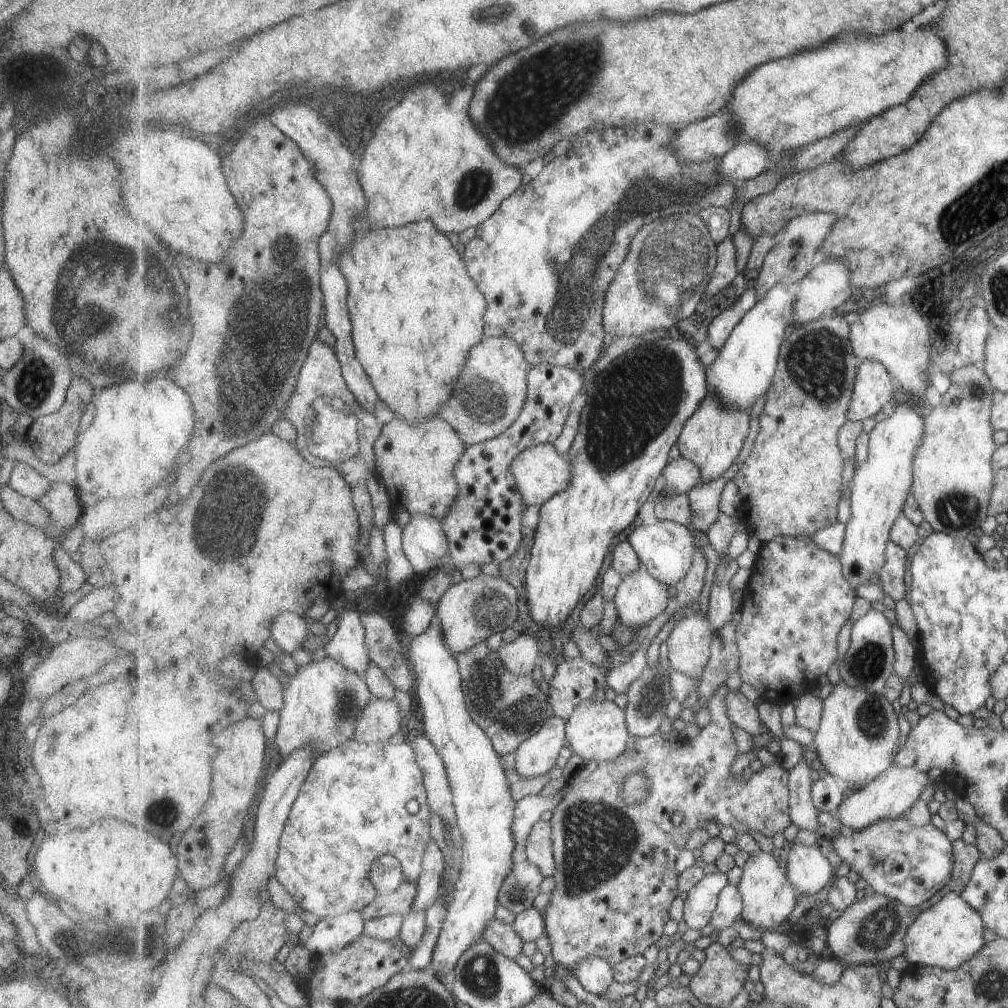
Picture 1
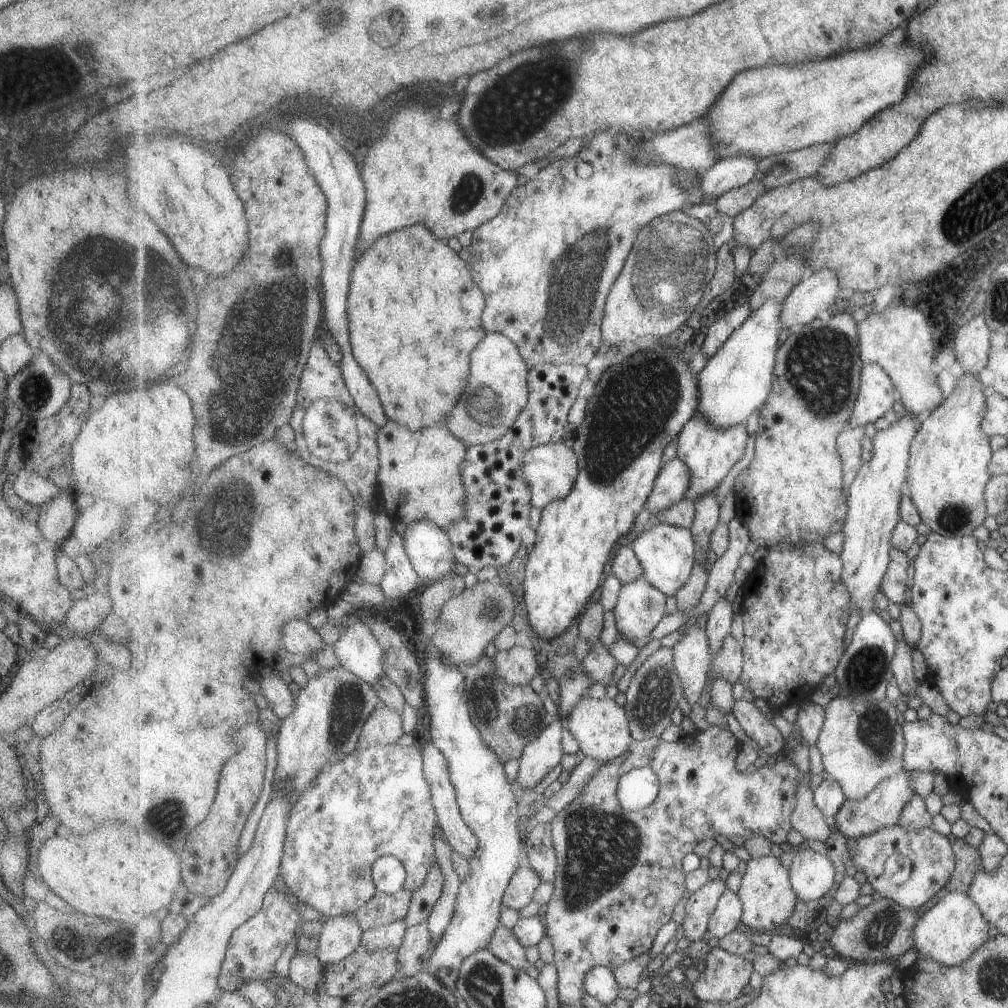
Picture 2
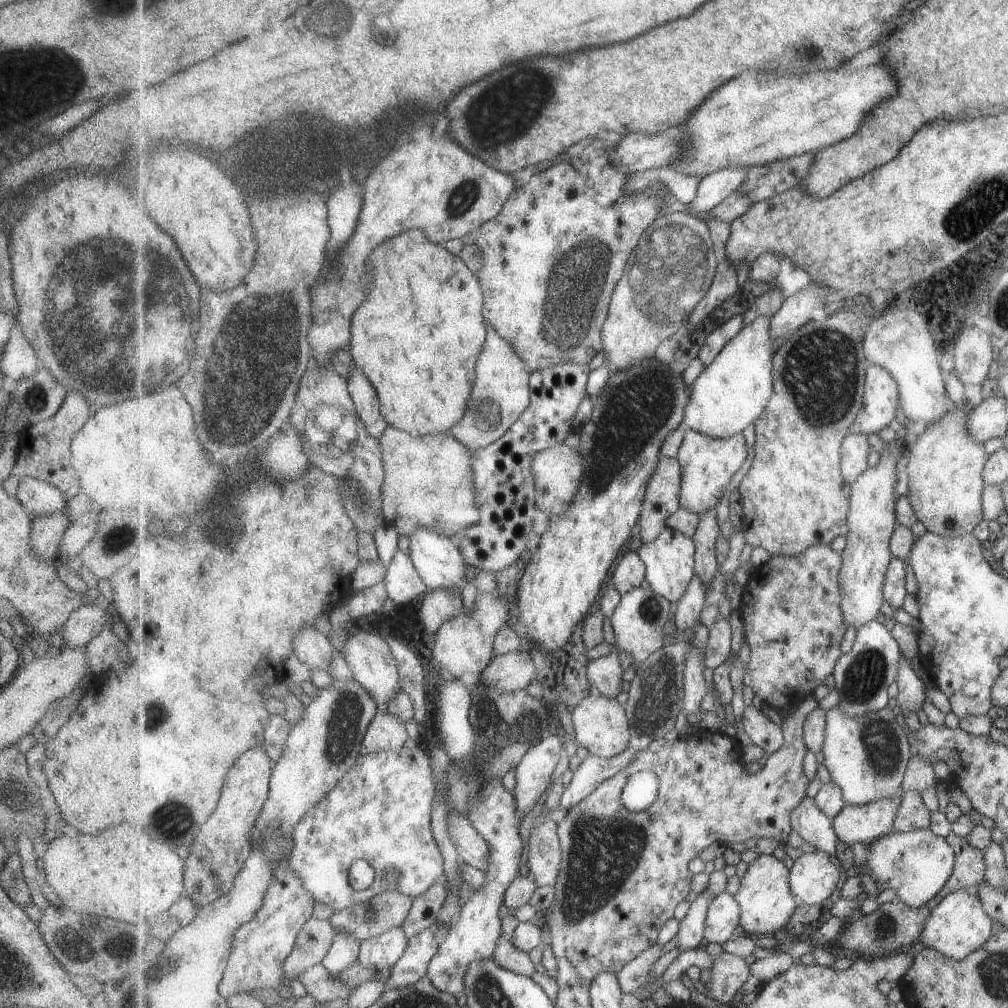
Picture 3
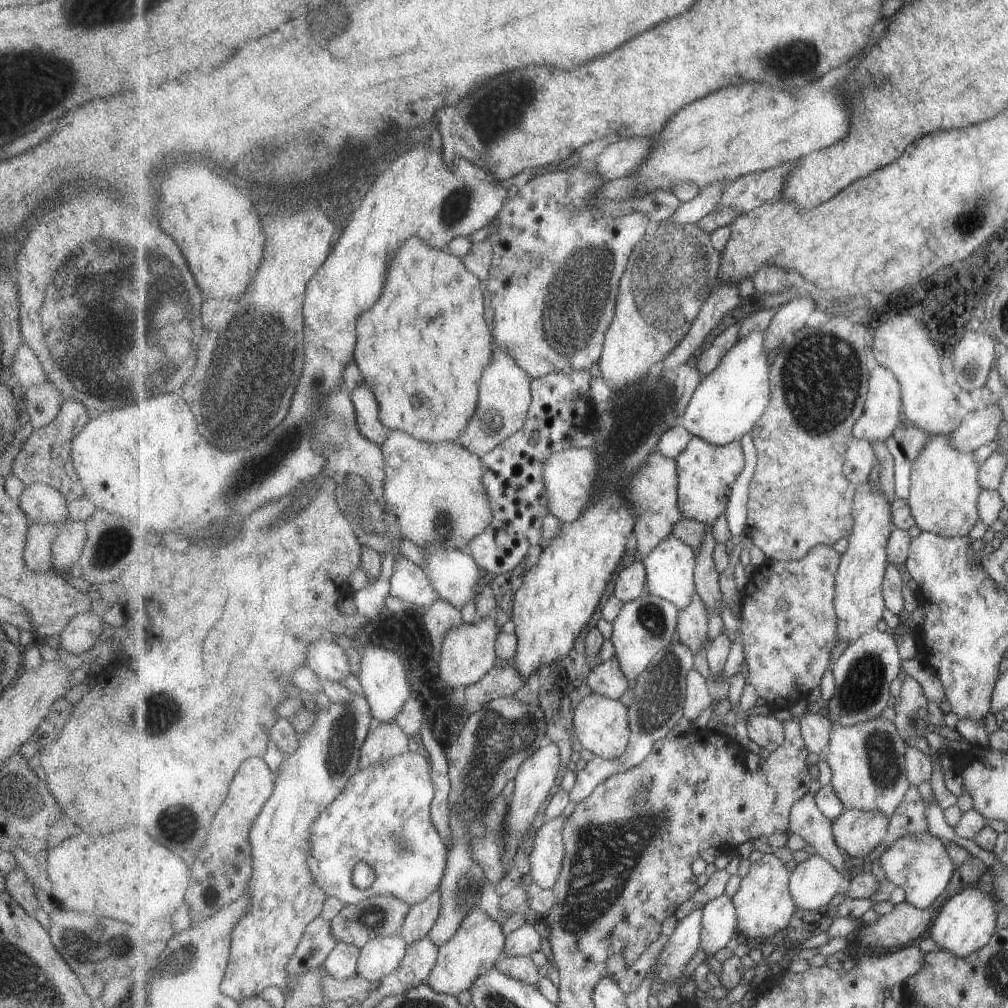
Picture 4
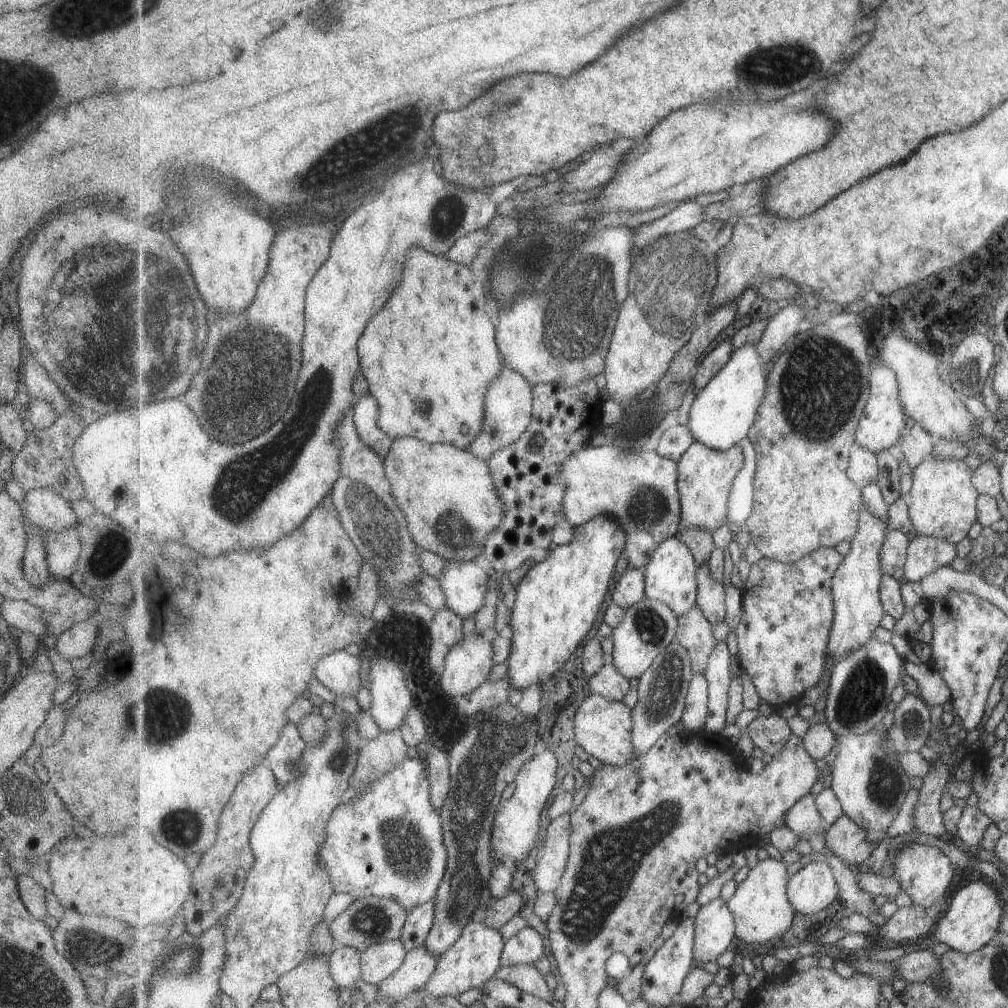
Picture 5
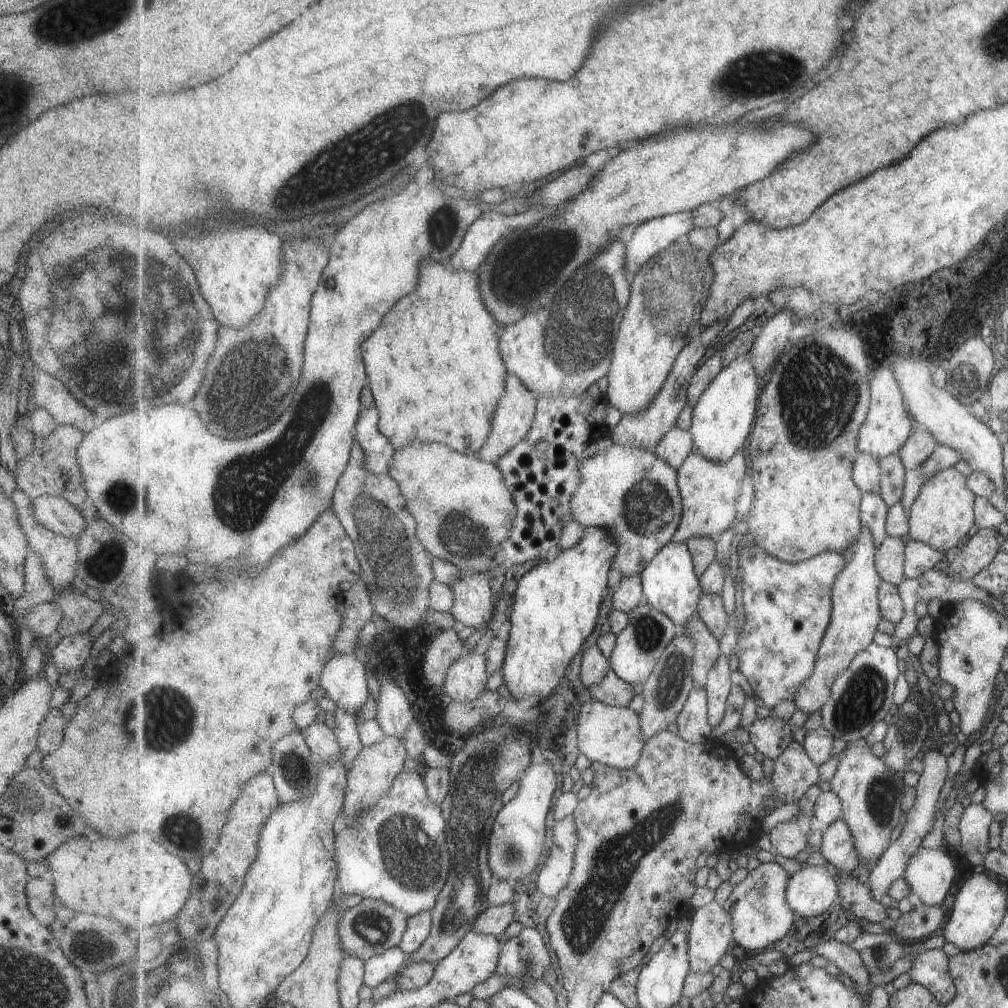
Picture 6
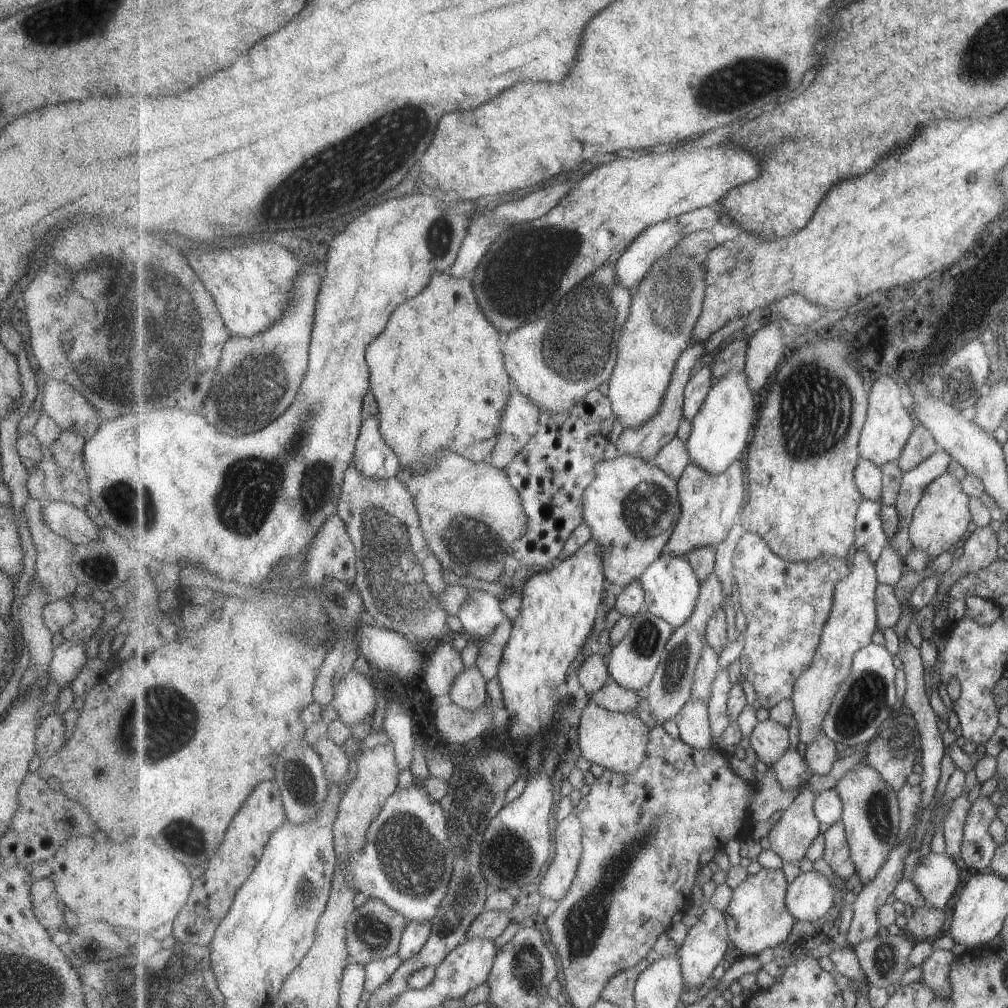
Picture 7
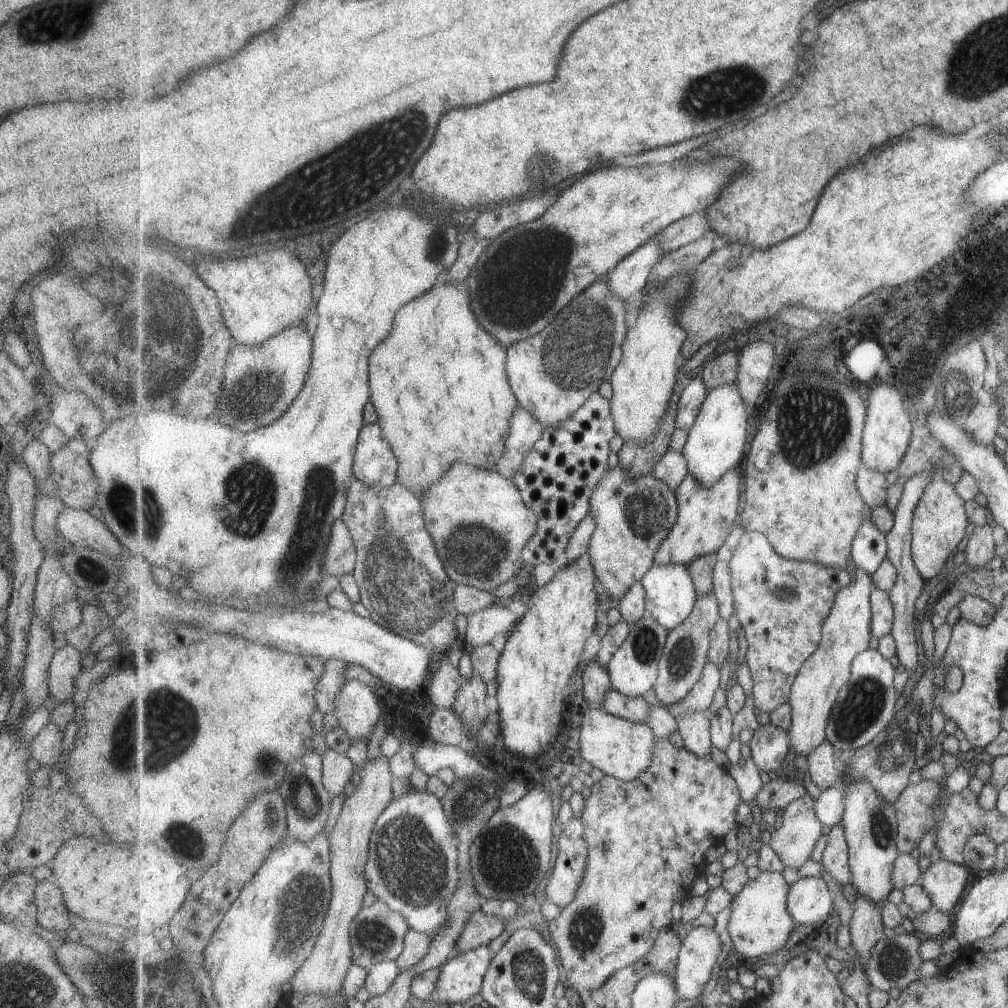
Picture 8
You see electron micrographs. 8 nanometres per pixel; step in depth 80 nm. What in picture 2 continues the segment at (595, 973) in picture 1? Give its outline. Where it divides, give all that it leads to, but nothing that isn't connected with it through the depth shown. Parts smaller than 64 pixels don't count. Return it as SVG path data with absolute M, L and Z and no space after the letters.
M598 965L591 968L583 986L586 987L590 996L597 998L597 1001L605 1004L605 1006L609 1006L611 1002L620 998L620 985L616 980L613 969L607 966Z

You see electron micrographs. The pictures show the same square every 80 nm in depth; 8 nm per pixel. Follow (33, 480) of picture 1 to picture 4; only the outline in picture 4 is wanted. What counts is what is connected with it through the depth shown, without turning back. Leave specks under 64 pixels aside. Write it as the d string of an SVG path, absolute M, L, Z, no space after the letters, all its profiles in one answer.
M33 483L27 485L17 501L29 524L63 525L67 522L68 514L64 496L46 484Z

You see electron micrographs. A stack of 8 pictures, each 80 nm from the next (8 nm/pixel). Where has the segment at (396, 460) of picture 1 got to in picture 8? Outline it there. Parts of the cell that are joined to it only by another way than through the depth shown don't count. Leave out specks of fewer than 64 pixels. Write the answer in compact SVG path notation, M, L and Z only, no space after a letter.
M455 461L454 465L447 471L447 474L443 477L441 482L437 483L437 486L430 486L429 489L425 490L421 494L420 498L424 506L424 515L426 518L427 528L435 539L435 544L438 546L440 557L442 558L443 564L446 566L447 572L450 574L450 578L459 585L471 585L477 587L482 591L495 590L497 586L509 582L509 580L519 581L517 574L519 574L519 563L523 562L522 552L527 546L527 543L531 540L531 537L537 532L538 529L538 514L535 514L534 510L531 510L530 506L523 500L522 490L516 485L514 479L503 476L500 471L482 469L463 461Z

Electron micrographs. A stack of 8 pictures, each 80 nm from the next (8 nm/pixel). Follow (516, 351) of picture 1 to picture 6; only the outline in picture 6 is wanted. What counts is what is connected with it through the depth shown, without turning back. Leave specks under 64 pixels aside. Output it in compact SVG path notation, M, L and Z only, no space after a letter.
M509 374L504 395L500 398L494 414L490 437L477 454L477 457L485 462L497 465L503 455L515 448L530 433L535 422L537 405L537 394L525 386L522 378Z

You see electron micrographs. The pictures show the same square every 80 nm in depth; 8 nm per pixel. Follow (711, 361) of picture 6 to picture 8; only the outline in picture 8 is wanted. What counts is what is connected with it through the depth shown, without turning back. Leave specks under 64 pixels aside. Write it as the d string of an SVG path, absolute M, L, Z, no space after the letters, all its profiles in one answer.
M701 375L690 380L690 383L682 390L682 396L678 400L676 428L683 428L686 432L693 428L708 394Z

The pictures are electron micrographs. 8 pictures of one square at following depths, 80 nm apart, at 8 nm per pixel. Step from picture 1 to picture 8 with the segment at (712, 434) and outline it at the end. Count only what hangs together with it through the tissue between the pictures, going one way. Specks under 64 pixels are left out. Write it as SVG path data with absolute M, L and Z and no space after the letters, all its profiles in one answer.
M736 469L726 472L711 488L701 485L698 477L689 473L676 490L679 516L669 536L654 556L657 565L685 565L709 553L717 553L741 519L744 497L741 494L741 476Z

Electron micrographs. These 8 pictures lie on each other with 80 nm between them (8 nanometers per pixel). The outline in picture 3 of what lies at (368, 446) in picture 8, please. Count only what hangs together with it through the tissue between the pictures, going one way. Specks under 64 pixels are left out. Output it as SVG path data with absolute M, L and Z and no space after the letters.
M359 368L354 369L347 382L358 410L359 420L365 423L371 436L379 439L390 424L382 415L380 398L375 385Z

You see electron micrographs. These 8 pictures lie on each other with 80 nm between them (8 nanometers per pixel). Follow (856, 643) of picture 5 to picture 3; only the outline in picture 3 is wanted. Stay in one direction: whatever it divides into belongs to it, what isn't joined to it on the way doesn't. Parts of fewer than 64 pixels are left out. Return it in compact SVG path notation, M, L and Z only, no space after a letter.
M905 428L900 429L900 435L893 443L886 442L886 453L882 454L880 462L876 467L869 467L853 484L853 493L850 498L850 516L848 543L842 552L843 566L840 570L840 589L842 590L842 611L847 626L853 626L855 630L863 628L868 622L882 619L881 608L883 608L884 582L892 559L891 539L895 529L898 528L896 504L898 498L895 496L895 487L898 479L898 460L901 453L909 453L905 444Z

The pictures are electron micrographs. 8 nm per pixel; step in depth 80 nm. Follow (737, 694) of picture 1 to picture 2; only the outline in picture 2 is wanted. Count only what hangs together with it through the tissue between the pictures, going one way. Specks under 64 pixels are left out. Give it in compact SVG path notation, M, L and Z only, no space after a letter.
M741 697L734 702L731 710L749 737L758 743L766 755L773 757L782 754L786 747L785 736L752 701Z

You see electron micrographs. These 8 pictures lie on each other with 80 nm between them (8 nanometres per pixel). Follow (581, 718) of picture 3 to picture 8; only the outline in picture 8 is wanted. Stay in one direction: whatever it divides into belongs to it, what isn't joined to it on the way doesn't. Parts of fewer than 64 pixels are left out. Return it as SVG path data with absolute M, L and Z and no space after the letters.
M591 706L581 721L583 758L605 775L614 776L622 781L632 781L651 766L656 736L649 726L609 714L605 708Z

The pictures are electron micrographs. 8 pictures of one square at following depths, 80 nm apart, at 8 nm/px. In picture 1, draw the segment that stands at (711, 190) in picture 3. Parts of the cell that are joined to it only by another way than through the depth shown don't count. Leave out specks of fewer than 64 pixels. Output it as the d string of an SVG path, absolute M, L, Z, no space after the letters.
M749 140L733 147L733 150L723 157L723 164L717 170L741 185L745 180L767 171L771 157L771 150L767 150L763 144Z

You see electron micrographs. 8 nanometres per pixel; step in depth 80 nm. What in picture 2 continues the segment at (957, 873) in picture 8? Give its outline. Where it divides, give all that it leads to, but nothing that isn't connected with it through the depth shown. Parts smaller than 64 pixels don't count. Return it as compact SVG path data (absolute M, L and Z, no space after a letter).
M897 824L857 838L853 850L848 851L857 871L866 875L875 892L903 907L917 909L927 904L951 876L955 858L950 840L932 827L913 833Z

